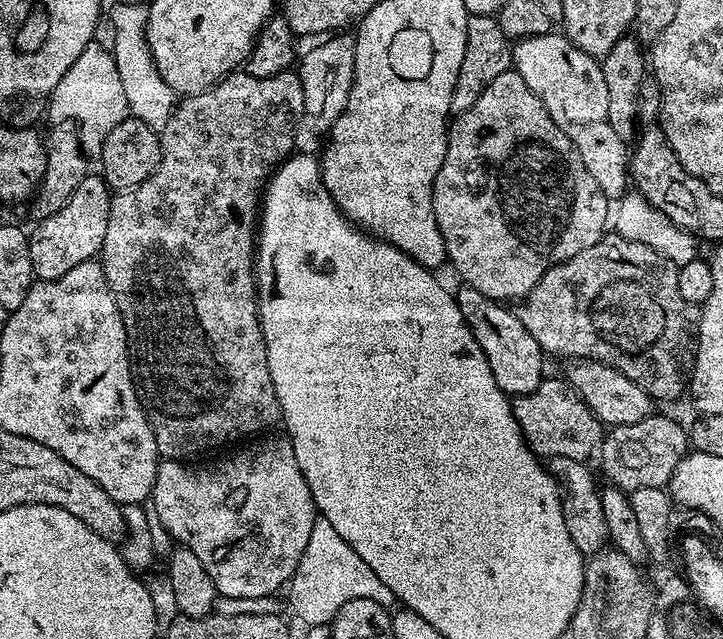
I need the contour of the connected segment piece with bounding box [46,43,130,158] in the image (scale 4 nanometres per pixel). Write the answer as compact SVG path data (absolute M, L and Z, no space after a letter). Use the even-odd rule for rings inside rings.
M90 43L78 56L78 61L62 76L52 91L46 109L51 123L75 123L80 133L80 145L86 156L98 158L106 134L114 130L130 113L122 78L119 77L115 56L109 49Z

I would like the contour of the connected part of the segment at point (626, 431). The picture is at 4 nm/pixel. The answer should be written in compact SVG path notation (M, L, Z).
M653 414L642 418L642 422L609 427L598 445L598 456L600 452L600 468L608 479L605 481L630 494L634 490L642 490L642 486L664 488L689 448L685 425L680 425L668 416Z

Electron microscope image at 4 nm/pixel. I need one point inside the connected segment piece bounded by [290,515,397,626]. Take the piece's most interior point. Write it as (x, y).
(330, 573)

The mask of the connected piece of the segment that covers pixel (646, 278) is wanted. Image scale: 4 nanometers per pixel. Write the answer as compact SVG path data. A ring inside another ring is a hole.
M606 234L594 246L586 246L574 258L553 264L538 278L518 308L522 326L549 356L568 356L569 361L597 360L617 368L626 378L650 394L653 401L676 400L685 395L696 366L696 342L700 334L701 309L686 302L678 290L676 265L642 242L630 242Z

